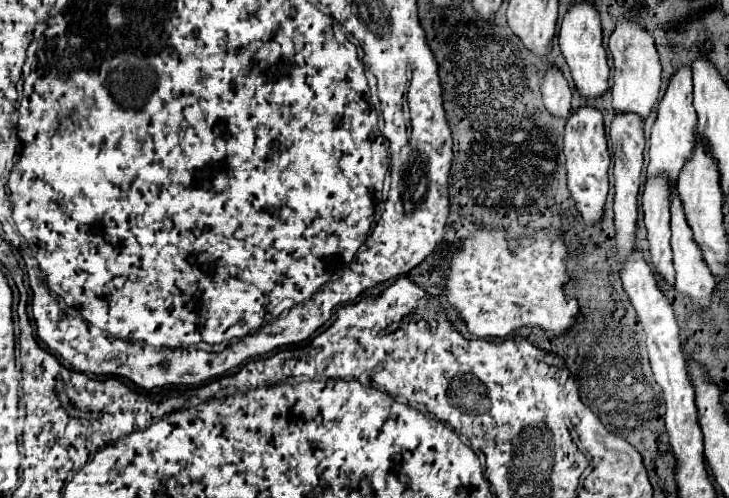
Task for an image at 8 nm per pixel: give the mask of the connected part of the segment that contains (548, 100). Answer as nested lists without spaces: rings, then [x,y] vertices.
[[[555,67],[545,71],[541,93],[543,93],[543,105],[553,117],[561,117],[565,121],[571,117],[571,89],[565,77]]]

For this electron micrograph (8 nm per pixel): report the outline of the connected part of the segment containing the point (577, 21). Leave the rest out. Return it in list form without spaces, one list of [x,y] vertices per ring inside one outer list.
[[[577,3],[569,9],[561,23],[559,31],[559,47],[563,51],[563,57],[571,69],[571,77],[575,83],[577,93],[585,101],[597,101],[599,97],[605,95],[607,91],[607,77],[609,77],[609,65],[607,65],[607,55],[601,43],[601,21],[599,13],[587,5],[587,3]]]

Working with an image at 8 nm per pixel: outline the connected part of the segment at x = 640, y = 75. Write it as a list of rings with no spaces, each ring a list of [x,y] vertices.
[[[617,21],[613,35],[609,37],[609,51],[613,55],[613,111],[615,113],[635,113],[643,121],[651,115],[653,107],[659,101],[661,89],[661,63],[655,51],[653,35],[647,33],[641,25],[631,21]]]

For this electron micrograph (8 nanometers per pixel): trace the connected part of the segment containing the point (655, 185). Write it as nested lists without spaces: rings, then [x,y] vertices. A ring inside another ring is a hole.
[[[647,179],[643,191],[643,213],[647,227],[647,241],[651,253],[653,271],[667,283],[675,283],[675,269],[671,263],[671,245],[669,245],[669,195],[667,179]]]

